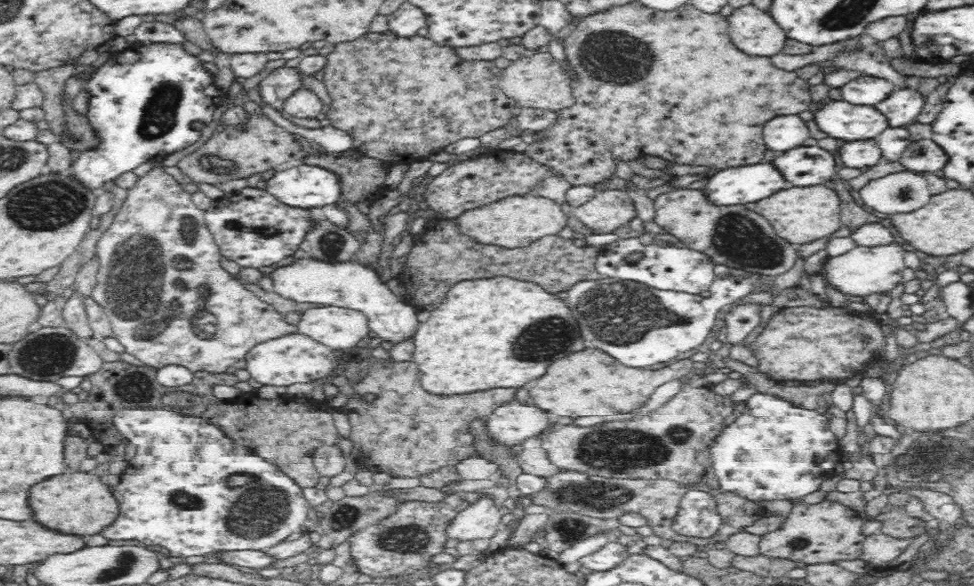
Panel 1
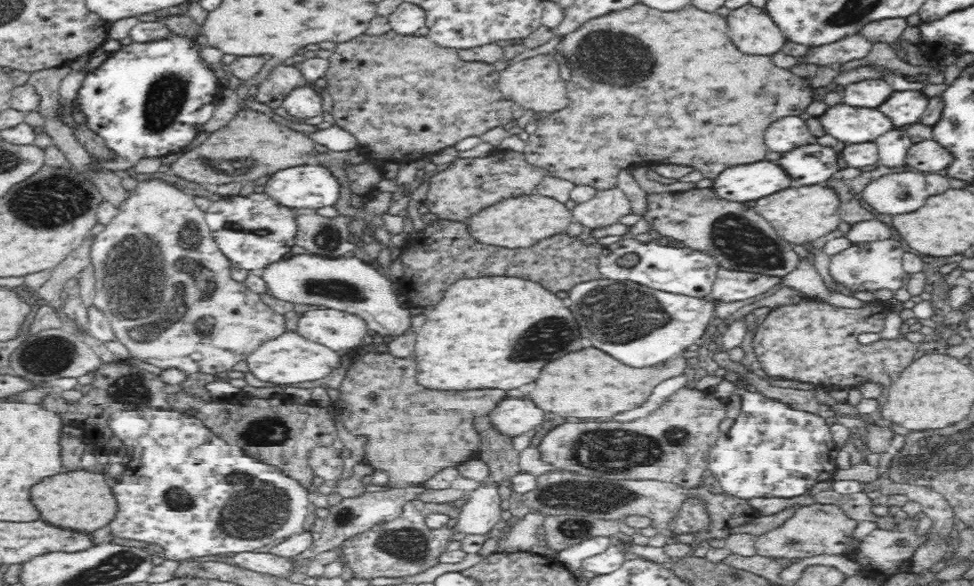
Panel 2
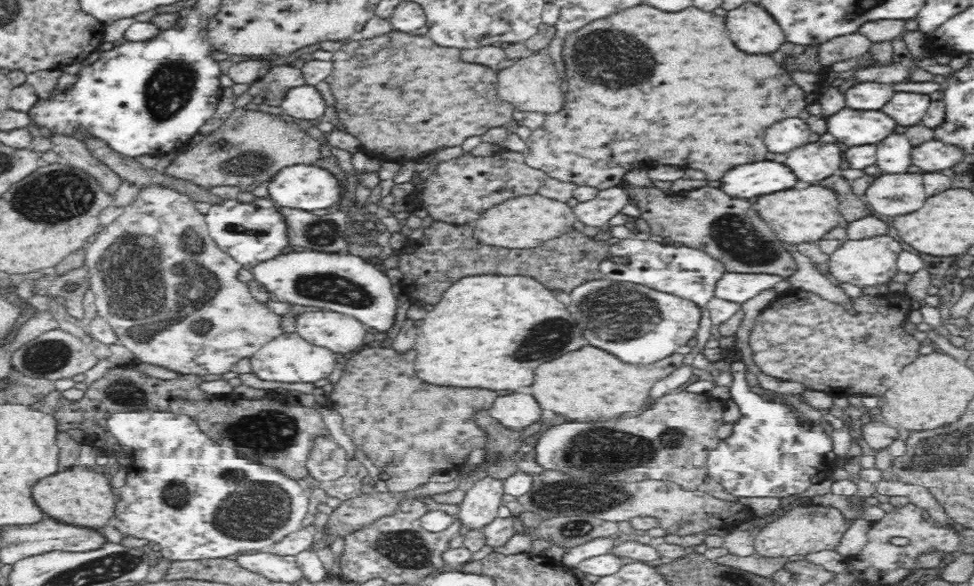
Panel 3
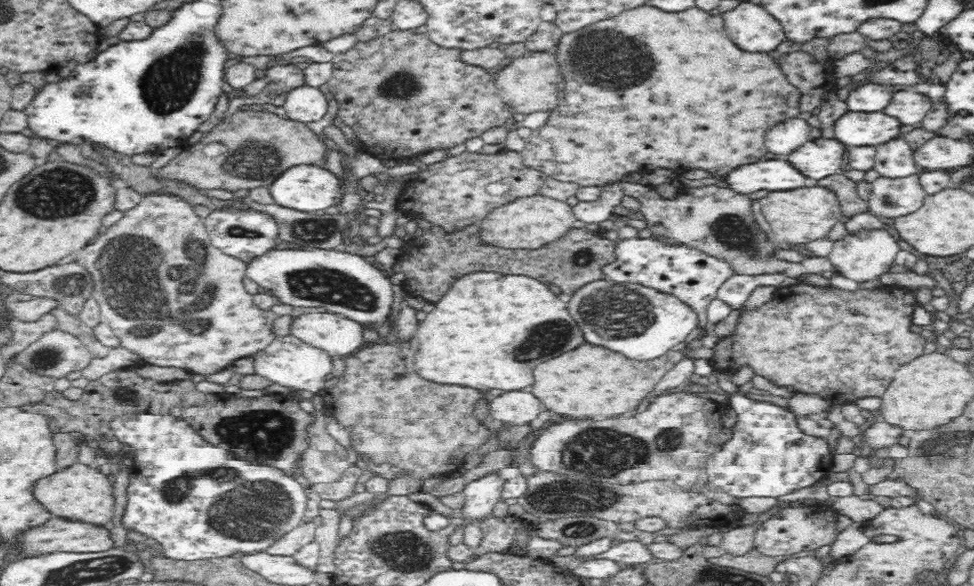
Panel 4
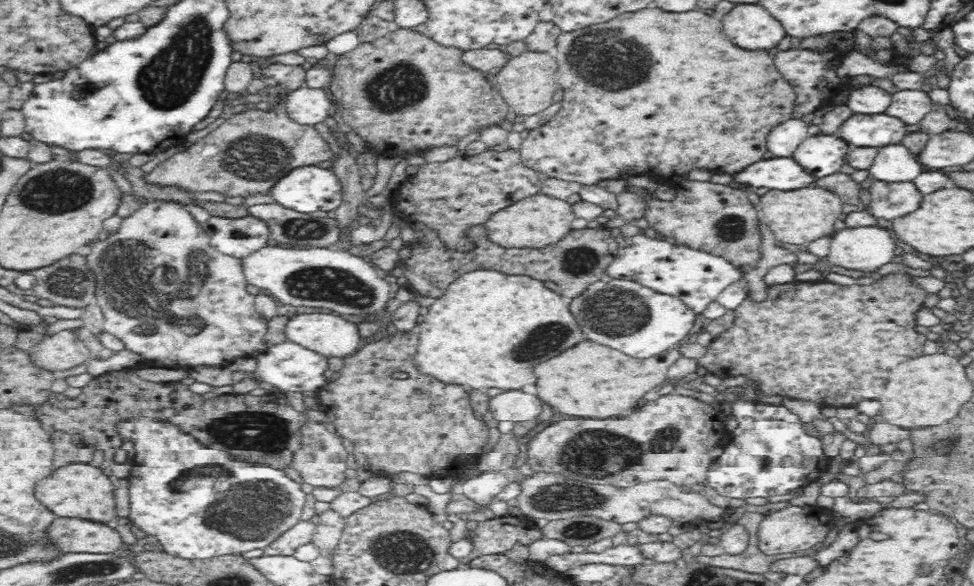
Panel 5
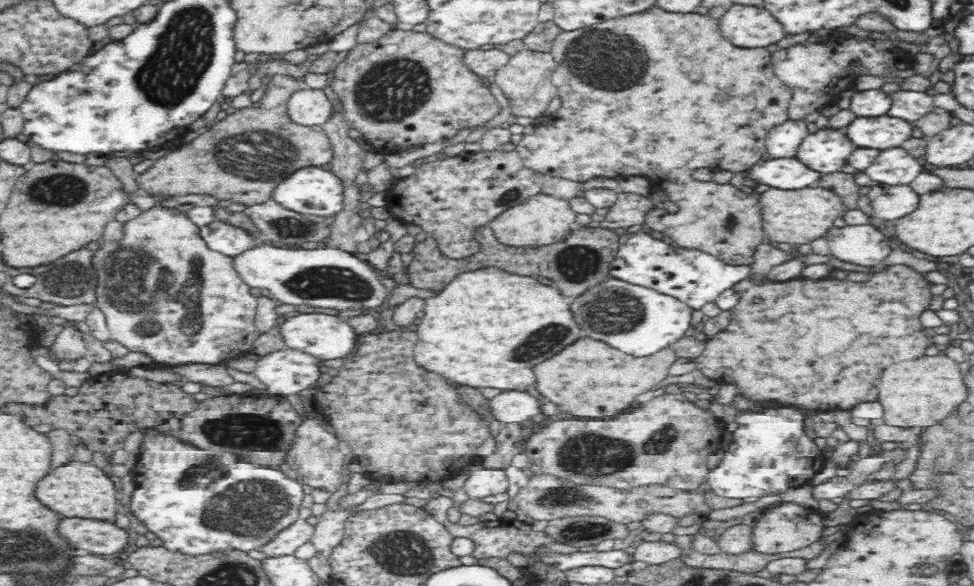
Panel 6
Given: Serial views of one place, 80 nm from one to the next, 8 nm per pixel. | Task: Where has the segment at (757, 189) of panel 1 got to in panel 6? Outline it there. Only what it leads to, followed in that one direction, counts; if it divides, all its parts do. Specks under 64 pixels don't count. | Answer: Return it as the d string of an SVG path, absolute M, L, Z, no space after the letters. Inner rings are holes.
M796 157L786 158L786 160L768 159L758 161L750 167L750 178L756 180L756 184L768 184L768 186L778 186L784 190L796 190L804 186L814 186L822 173L802 164Z

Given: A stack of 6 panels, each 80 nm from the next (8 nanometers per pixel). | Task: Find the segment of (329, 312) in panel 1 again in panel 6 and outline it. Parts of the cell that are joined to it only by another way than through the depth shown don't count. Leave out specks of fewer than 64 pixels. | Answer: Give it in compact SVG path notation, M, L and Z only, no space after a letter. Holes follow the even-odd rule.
M299 314L280 320L280 334L283 343L294 351L306 353L321 362L344 358L348 352L352 352L357 343L357 332L348 322L336 315L329 314Z

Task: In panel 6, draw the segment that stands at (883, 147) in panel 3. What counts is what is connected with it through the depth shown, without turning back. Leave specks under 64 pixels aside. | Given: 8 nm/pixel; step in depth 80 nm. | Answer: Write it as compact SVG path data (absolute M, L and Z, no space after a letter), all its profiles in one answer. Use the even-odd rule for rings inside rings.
M902 147L888 148L880 151L878 158L874 160L874 164L871 164L863 172L880 186L909 185L920 173L925 171L922 168L926 168L926 166L920 166L918 160L911 154L908 154Z

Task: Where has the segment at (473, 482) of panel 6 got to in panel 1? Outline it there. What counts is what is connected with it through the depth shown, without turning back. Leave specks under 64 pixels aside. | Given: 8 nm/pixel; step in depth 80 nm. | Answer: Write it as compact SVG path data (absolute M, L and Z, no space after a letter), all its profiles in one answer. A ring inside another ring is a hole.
M486 490L487 494L482 494L476 502L469 503L462 512L453 518L452 521L446 525L446 534L449 539L457 541L476 541L479 539L491 539L495 536L496 532L502 527L501 518L503 516L502 510L494 501L492 496L488 496L490 490Z

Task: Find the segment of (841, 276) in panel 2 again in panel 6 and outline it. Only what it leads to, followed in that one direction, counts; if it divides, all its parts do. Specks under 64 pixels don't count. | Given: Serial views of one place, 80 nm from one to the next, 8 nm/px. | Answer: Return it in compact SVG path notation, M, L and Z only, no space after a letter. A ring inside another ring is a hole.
M872 225L832 226L826 231L825 237L832 256L860 266L881 264L892 251L890 239Z

